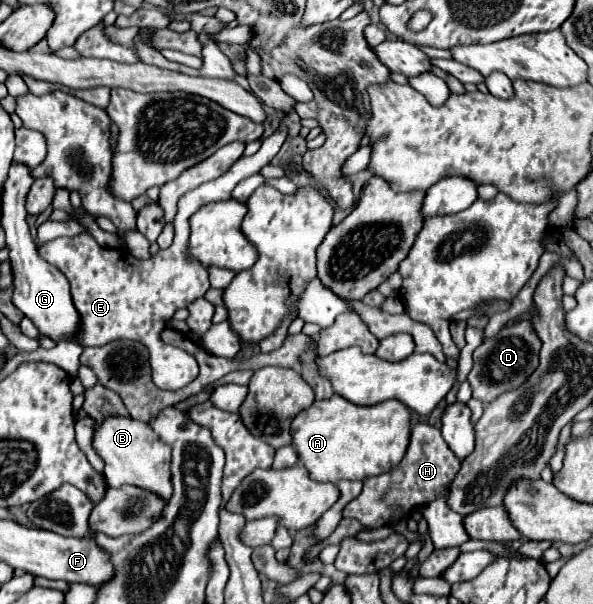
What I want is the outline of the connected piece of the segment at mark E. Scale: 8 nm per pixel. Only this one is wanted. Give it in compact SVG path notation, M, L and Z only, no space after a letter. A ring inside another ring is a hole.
M282 124L276 134L262 140L262 146L254 156L242 156L224 176L184 194L178 202L178 214L174 218L176 232L172 246L168 250L160 250L148 260L136 260L127 249L102 248L92 236L60 238L38 248L40 256L56 266L72 286L72 300L80 314L80 334L76 334L76 342L82 346L104 346L118 338L138 340L150 350L150 366L154 374L152 380L158 388L178 390L190 384L198 376L198 364L194 356L160 340L160 332L166 326L164 320L170 320L178 308L186 308L210 288L206 268L188 256L190 216L208 202L228 200L240 180L260 172L266 164L270 164L286 138L288 128Z

